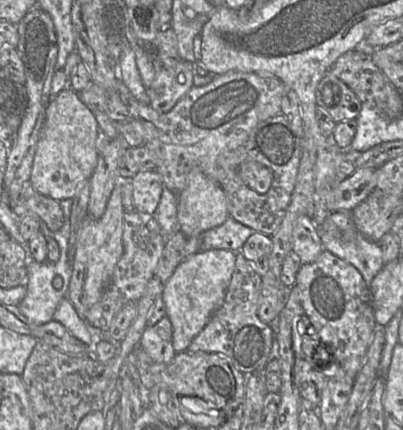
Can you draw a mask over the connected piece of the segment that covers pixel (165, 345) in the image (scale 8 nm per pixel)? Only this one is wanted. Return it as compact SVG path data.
M164 317L154 326L145 328L138 348L153 361L168 364L176 355L171 338L172 324L167 317Z

